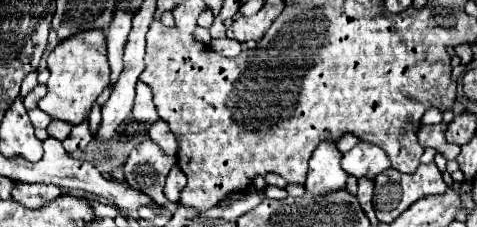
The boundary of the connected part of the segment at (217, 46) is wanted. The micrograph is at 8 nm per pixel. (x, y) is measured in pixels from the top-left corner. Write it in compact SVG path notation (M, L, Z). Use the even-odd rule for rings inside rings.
M224 37L224 39L212 39L212 41L210 41L210 47L212 47L214 51L226 55L226 57L236 57L236 55L240 55L240 51L242 51L242 45L240 45L238 41L228 39L228 37Z

